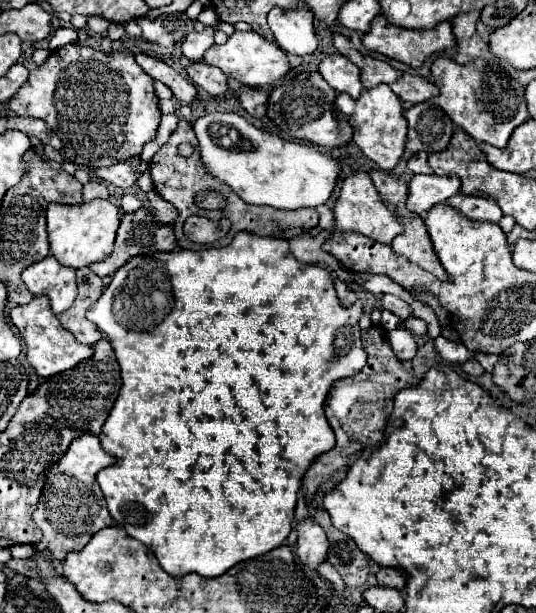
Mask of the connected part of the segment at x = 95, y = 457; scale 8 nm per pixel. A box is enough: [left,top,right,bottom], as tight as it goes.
[32,434,114,560]

